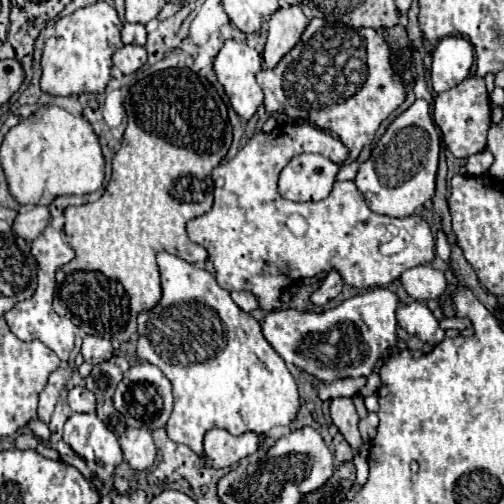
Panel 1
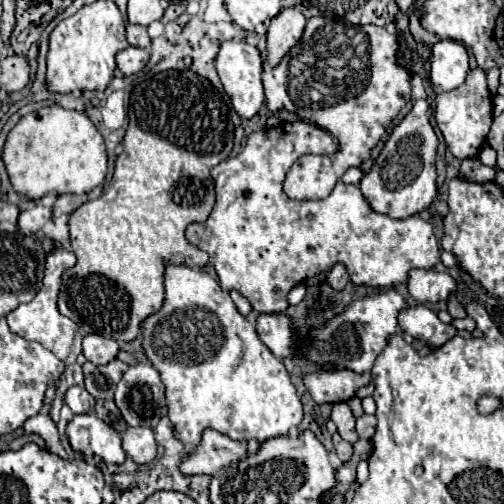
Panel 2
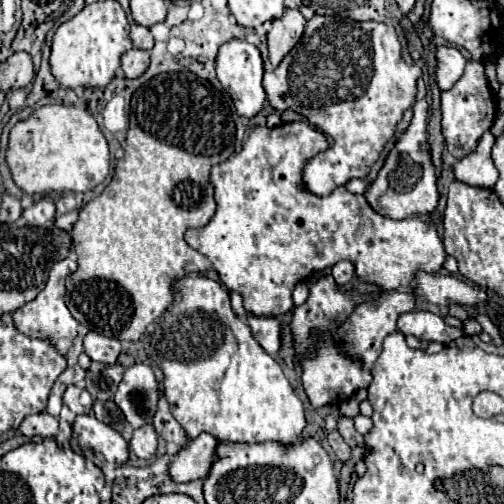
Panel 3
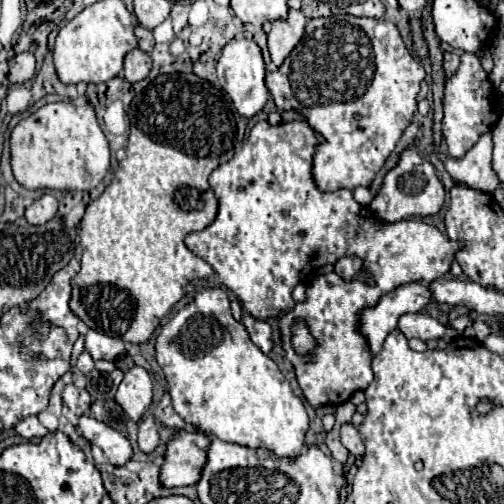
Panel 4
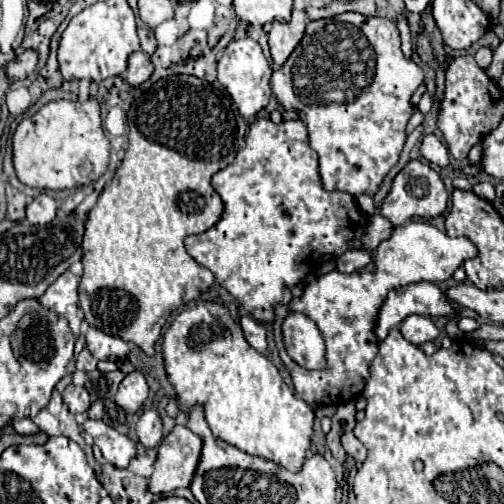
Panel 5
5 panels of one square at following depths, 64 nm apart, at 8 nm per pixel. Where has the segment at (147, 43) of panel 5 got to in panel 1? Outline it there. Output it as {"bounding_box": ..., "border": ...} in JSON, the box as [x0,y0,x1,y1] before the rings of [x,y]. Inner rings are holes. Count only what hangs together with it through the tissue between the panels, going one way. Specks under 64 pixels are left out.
{"bounding_box":[122,22,146,46],"border":[[[124,22],[124,28],[122,28],[122,42],[124,42],[124,44],[138,44],[138,46],[144,46],[144,44],[146,44],[146,28],[144,28],[142,24]]]}

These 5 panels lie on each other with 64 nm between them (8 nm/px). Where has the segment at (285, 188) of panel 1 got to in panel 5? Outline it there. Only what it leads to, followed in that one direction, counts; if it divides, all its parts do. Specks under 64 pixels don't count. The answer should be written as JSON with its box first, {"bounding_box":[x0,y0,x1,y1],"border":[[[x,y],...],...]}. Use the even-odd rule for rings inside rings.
{"bounding_box":[270,12,424,196],"border":[[[344,12],[344,14],[338,14],[338,16],[332,16],[332,18],[322,18],[322,20],[314,20],[314,22],[308,22],[306,24],[306,34],[304,38],[300,40],[300,44],[294,48],[294,52],[290,54],[290,58],[282,64],[282,68],[278,72],[272,74],[270,78],[270,86],[272,86],[272,94],[276,96],[276,100],[280,102],[280,106],[284,110],[290,110],[294,108],[298,114],[300,114],[300,120],[306,124],[308,128],[308,134],[310,134],[310,146],[312,150],[318,154],[318,172],[320,172],[320,180],[324,184],[326,190],[344,190],[344,192],[350,192],[352,196],[358,196],[358,194],[370,194],[374,196],[374,192],[378,190],[382,178],[388,174],[388,170],[398,162],[398,156],[402,152],[402,146],[404,146],[404,140],[406,140],[406,124],[410,120],[410,116],[414,114],[414,104],[412,104],[412,94],[416,92],[416,88],[424,82],[424,72],[422,68],[406,58],[400,50],[400,34],[398,34],[398,28],[392,20],[386,20],[386,18],[368,18],[368,16],[362,16],[362,14],[356,14],[356,12]]]}

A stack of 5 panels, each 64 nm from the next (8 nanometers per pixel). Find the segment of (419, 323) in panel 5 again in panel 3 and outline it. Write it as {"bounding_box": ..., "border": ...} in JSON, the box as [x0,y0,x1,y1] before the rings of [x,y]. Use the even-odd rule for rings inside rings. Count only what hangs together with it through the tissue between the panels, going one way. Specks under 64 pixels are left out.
{"bounding_box":[398,310,462,344],"border":[[[412,310],[412,312],[400,314],[398,330],[402,334],[412,334],[418,340],[442,342],[442,344],[448,344],[454,338],[462,336],[460,328],[446,326],[438,314],[432,314],[428,310]]]}

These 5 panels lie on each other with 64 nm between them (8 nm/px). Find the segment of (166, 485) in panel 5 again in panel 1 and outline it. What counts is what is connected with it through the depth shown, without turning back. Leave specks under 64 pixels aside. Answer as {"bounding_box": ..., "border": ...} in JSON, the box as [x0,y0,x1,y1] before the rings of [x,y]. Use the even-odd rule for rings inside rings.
{"bounding_box":[204,428,266,468],"border":[[[214,428],[204,438],[204,456],[210,466],[226,468],[254,454],[264,444],[264,438],[266,436],[256,436],[256,432],[232,436],[228,430]]]}

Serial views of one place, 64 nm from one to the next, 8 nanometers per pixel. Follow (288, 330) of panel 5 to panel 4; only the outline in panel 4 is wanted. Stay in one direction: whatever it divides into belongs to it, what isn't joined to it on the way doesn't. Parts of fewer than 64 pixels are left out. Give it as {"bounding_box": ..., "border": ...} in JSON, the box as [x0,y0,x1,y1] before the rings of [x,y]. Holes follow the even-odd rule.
{"bounding_box":[294,322,316,354],"border":[[[298,322],[298,324],[294,326],[294,348],[296,348],[296,352],[308,354],[308,352],[314,348],[314,344],[316,344],[316,342],[314,342],[310,330],[308,330],[302,322]]]}

